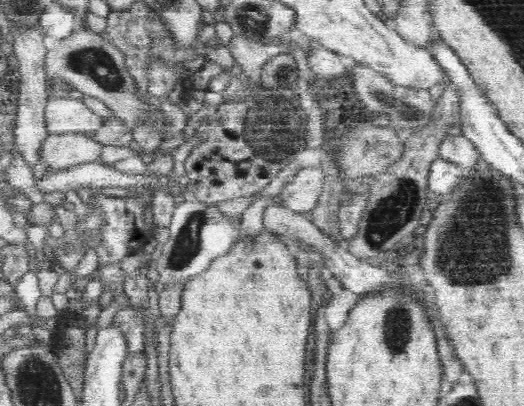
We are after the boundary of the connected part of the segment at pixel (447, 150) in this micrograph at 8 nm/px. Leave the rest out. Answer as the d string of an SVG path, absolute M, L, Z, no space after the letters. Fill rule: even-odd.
M449 135L444 138L438 150L440 158L453 162L464 171L469 171L476 163L481 163L477 148L464 135Z

